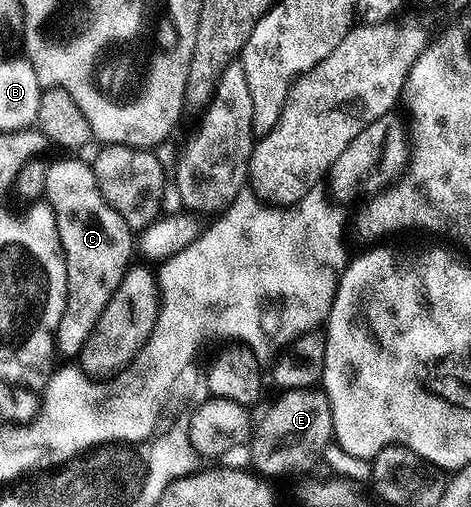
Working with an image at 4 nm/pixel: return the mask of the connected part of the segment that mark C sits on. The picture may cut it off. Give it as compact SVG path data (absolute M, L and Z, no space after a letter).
M76 158L49 161L44 198L58 224L68 281L66 308L56 329L56 349L63 357L64 354L68 357L65 359L72 360L82 352L98 316L102 316L118 284L122 284L122 276L134 257L134 231L110 204L106 204L87 161L79 162Z

